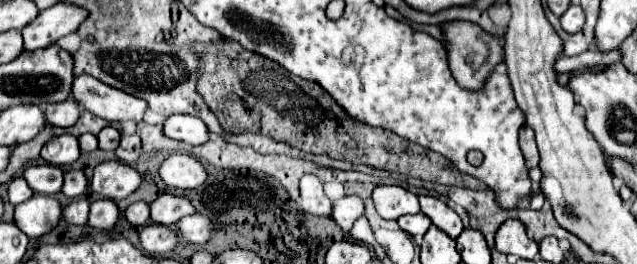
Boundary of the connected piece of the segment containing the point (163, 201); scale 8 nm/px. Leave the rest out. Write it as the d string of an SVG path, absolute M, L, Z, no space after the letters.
M171 193L159 195L149 205L149 209L151 209L151 221L159 223L159 225L167 225L167 227L177 223L181 217L195 213L195 207L191 205L191 201L187 197L171 195Z

